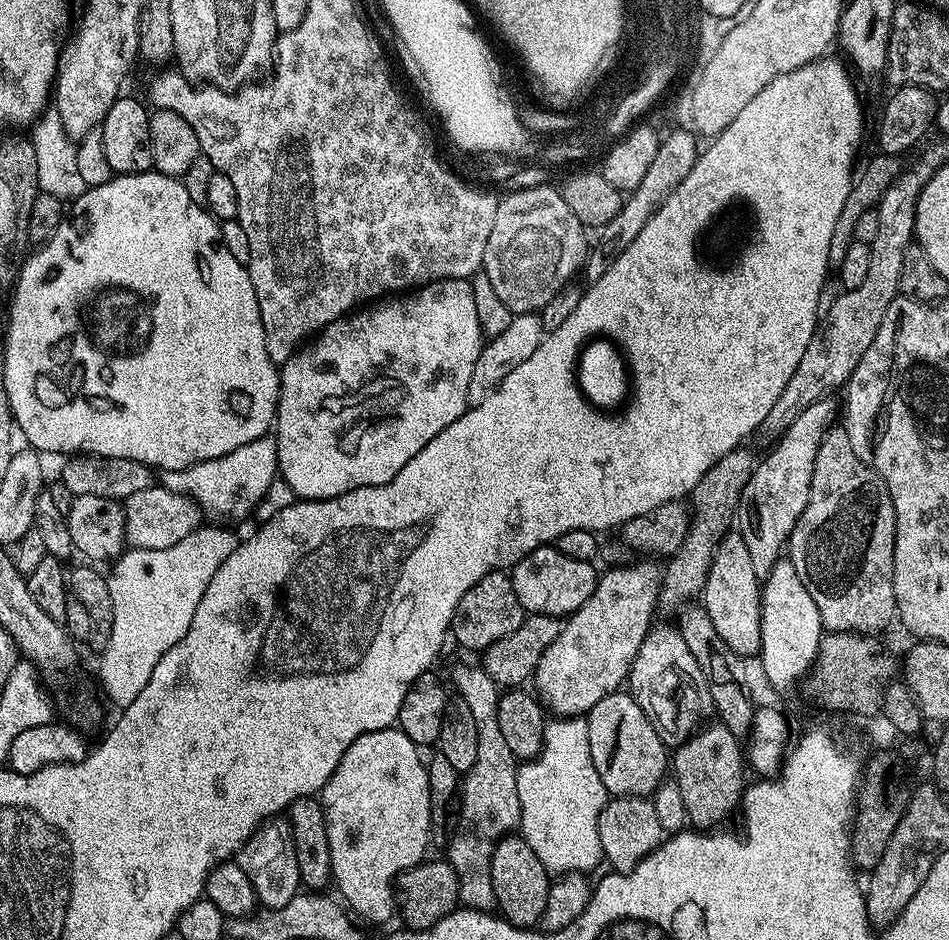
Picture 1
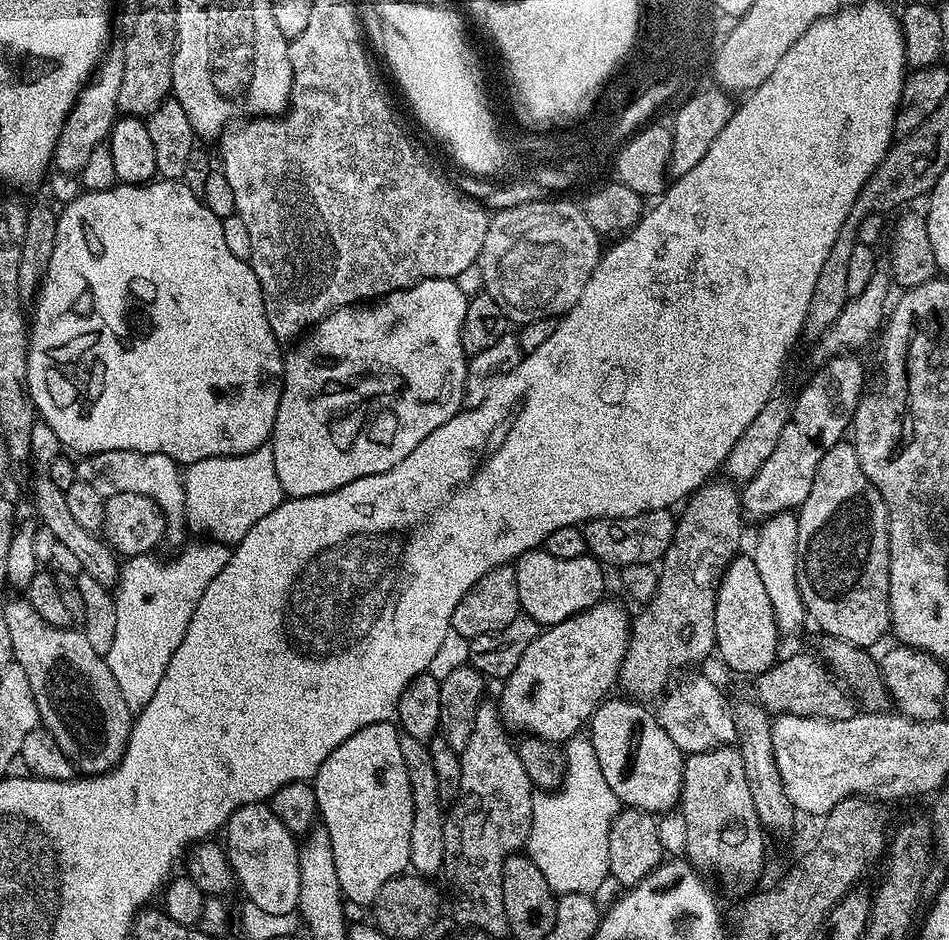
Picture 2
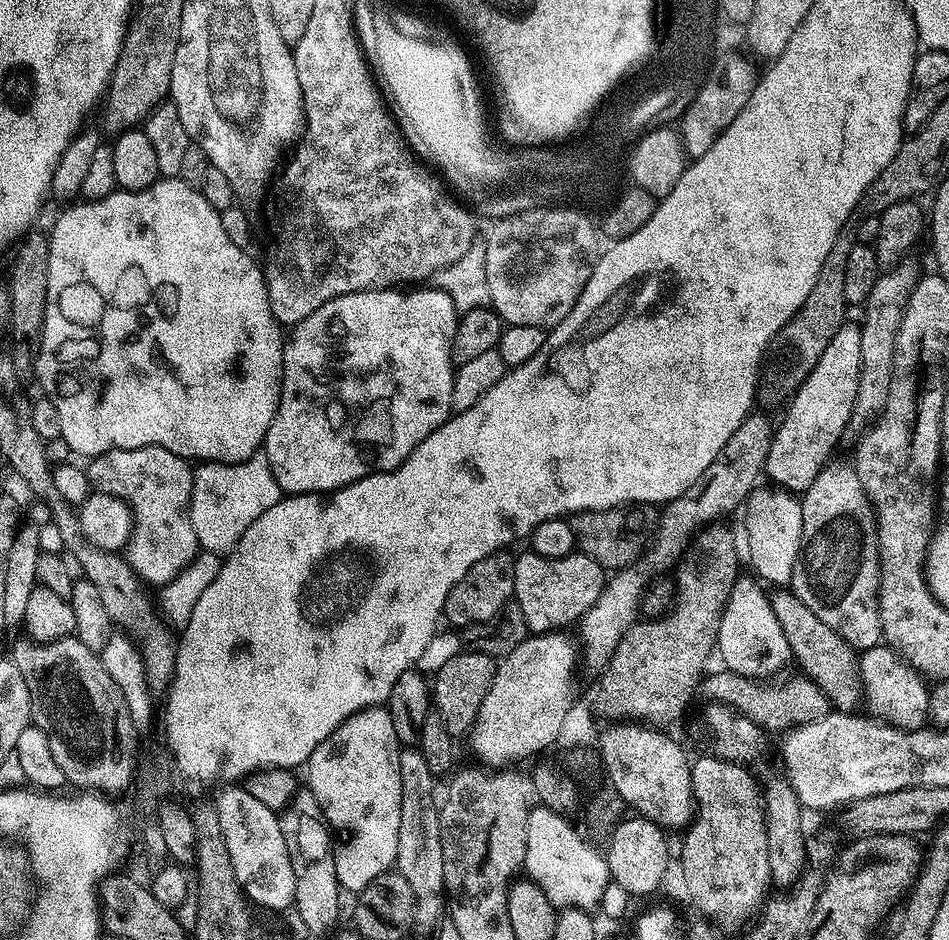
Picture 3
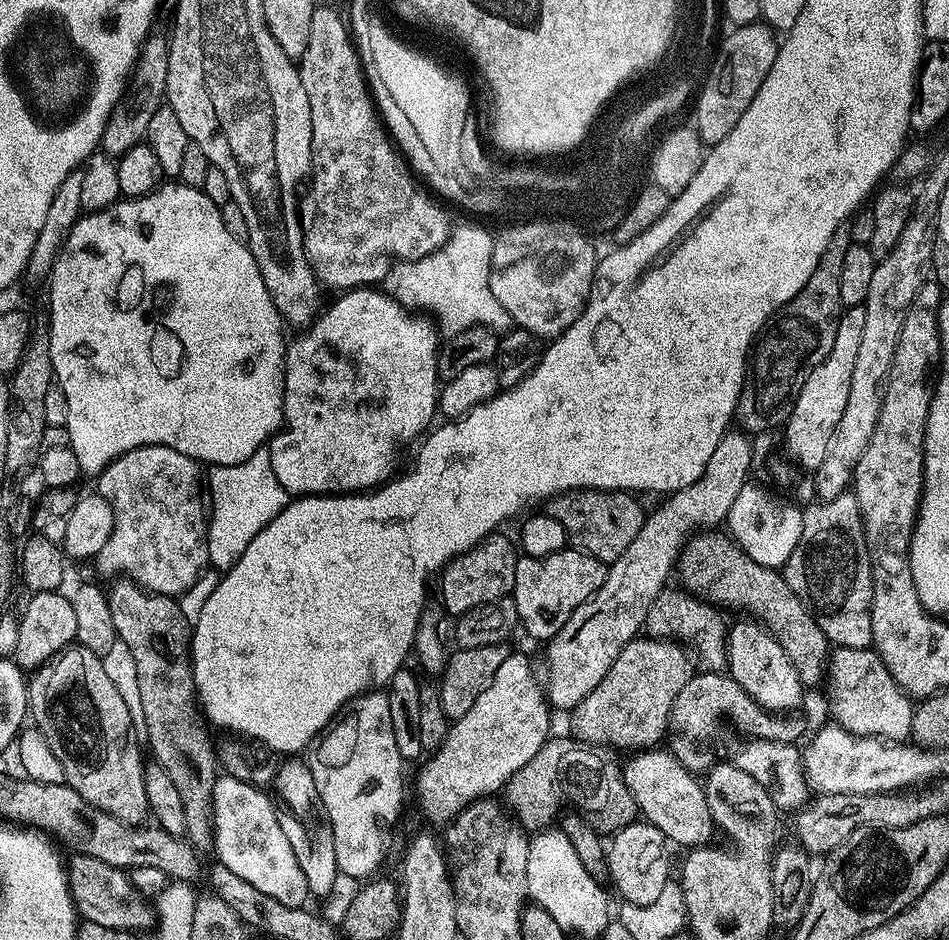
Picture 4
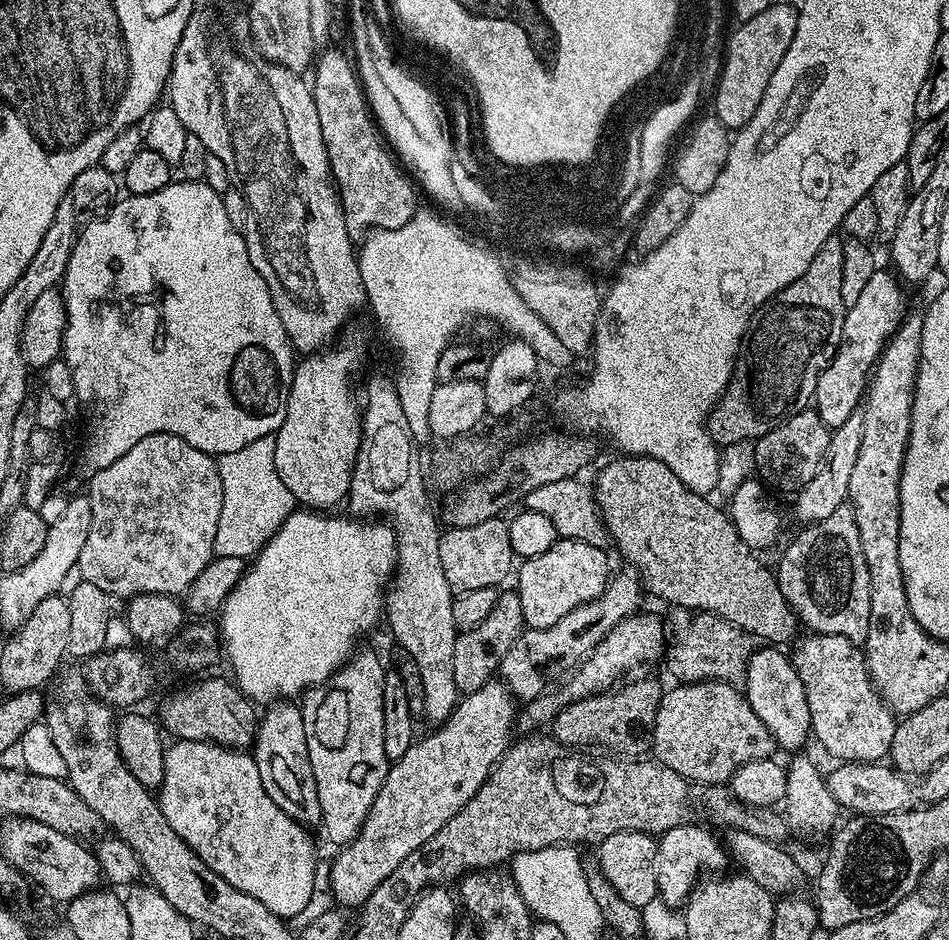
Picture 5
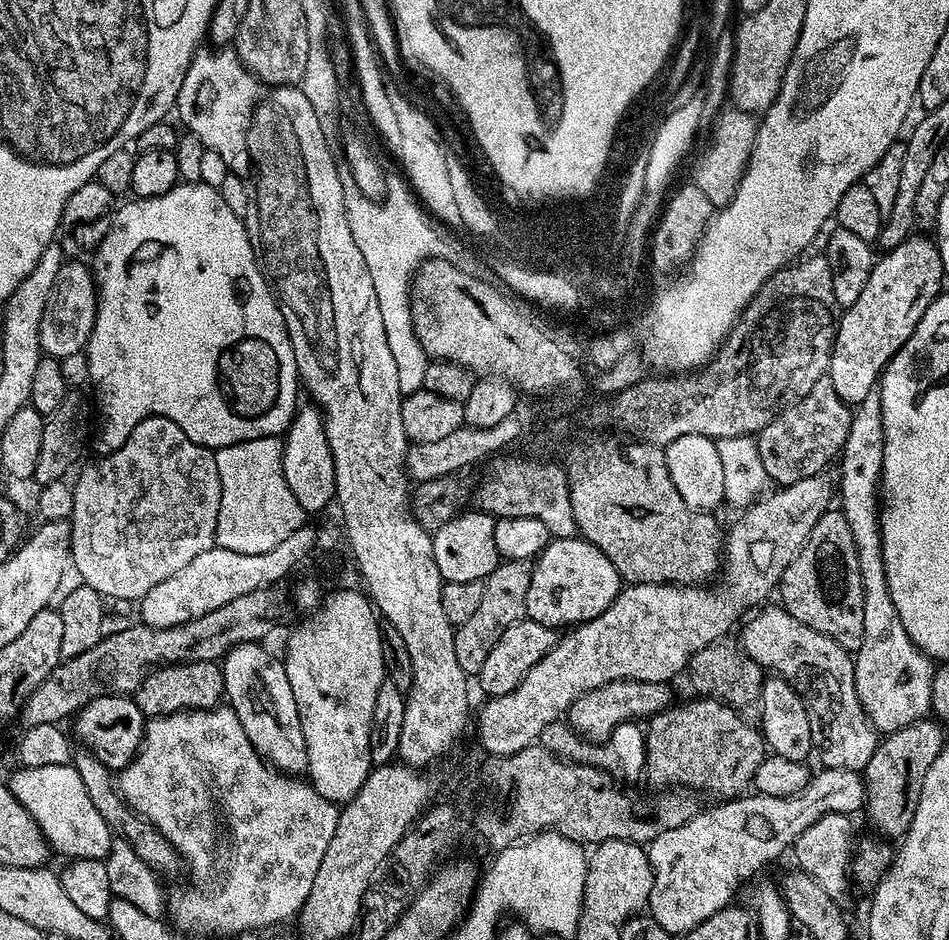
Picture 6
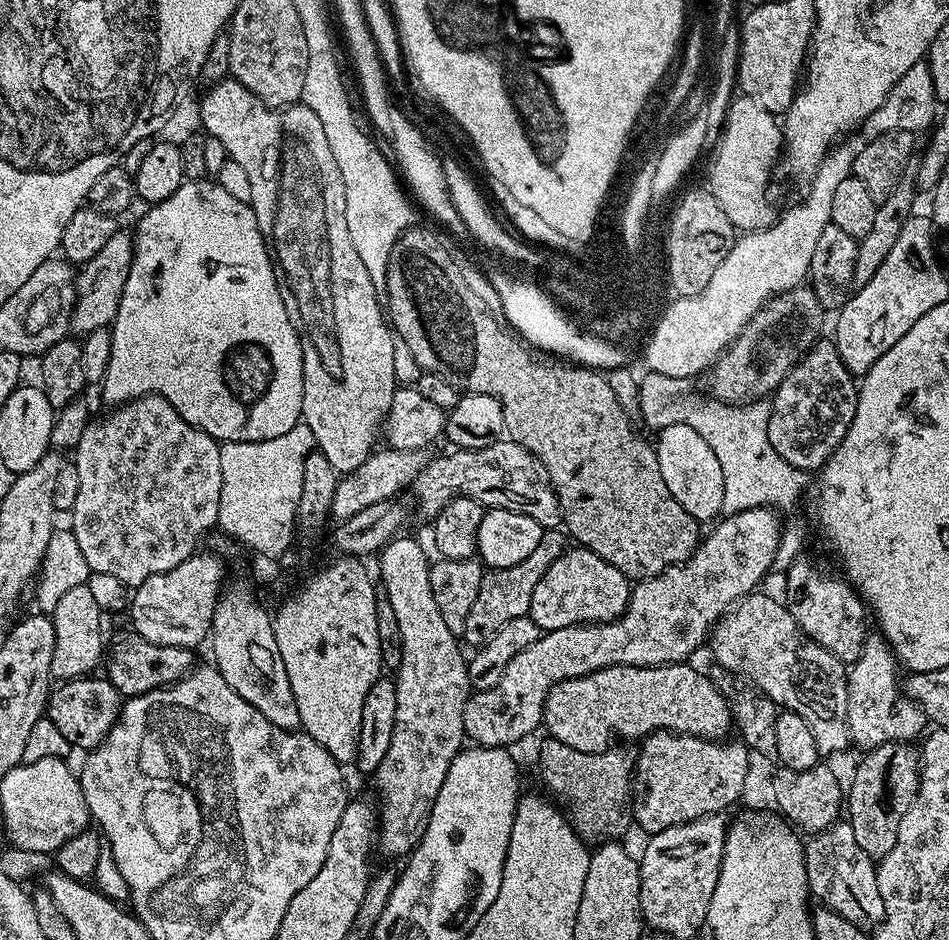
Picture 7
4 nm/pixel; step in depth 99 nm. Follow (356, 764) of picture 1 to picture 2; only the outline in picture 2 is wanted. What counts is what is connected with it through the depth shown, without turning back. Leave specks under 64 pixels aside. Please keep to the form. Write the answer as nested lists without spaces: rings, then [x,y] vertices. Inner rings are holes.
[[[378,722],[350,734],[346,742],[339,744],[325,758],[314,777],[316,810],[322,827],[330,834],[330,846],[334,850],[334,866],[338,870],[340,890],[349,905],[371,905],[380,887],[409,867],[414,801],[411,798],[405,759],[402,758],[399,745],[400,733],[401,729],[395,723]]]

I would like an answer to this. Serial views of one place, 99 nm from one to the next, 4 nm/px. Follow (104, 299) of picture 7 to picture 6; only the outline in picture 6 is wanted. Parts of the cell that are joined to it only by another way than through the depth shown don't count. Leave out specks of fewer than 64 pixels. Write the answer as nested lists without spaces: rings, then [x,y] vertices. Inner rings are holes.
[[[72,258],[58,270],[46,310],[40,323],[40,351],[45,357],[52,357],[59,362],[71,355],[83,353],[88,346],[88,339],[94,330],[96,321],[96,302],[98,289],[91,267],[88,268],[79,259]]]

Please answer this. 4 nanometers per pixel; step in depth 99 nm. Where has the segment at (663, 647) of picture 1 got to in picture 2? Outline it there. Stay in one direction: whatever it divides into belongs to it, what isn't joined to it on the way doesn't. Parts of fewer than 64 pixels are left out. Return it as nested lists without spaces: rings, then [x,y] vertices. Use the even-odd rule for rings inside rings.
[[[688,676],[685,680],[679,680],[663,693],[659,701],[660,708],[655,709],[656,720],[662,730],[670,734],[674,746],[678,746],[680,752],[693,756],[721,746],[735,745],[736,727],[732,704],[724,697],[723,690],[708,676]]]

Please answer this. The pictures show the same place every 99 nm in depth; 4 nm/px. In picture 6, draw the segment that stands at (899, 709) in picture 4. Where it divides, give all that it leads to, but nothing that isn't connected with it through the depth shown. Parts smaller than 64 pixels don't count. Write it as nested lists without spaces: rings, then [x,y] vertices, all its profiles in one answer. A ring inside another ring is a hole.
[[[783,606],[768,607],[761,607],[757,611],[761,611],[757,616],[747,617],[748,625],[738,638],[743,652],[754,662],[760,664],[764,670],[781,676],[800,695],[808,711],[810,734],[813,745],[818,749],[818,756],[820,752],[821,761],[819,763],[826,768],[845,768],[863,773],[866,762],[870,762],[870,758],[874,755],[878,733],[858,702],[858,690],[854,686],[856,662],[853,653],[847,652],[841,644],[834,642],[834,638],[798,622],[798,618],[791,616]]]

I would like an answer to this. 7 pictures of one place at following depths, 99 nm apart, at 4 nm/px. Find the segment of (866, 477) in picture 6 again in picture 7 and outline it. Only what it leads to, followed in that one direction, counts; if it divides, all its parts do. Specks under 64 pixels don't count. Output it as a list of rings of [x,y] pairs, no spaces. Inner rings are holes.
[[[869,634],[864,640],[862,654],[848,668],[848,739],[860,750],[915,741],[915,736],[923,737],[929,727],[928,716],[902,691],[901,681],[896,681],[899,671],[897,658],[883,635]]]

